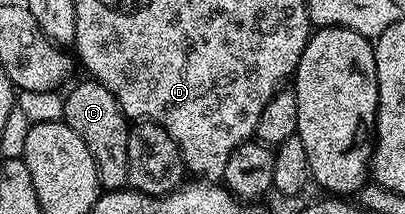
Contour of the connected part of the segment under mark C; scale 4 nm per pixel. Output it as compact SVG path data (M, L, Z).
M86 78L83 84L78 84L70 93L65 93L62 120L69 128L76 130L88 146L88 154L96 162L99 185L105 191L116 192L127 187L128 178L128 134L131 125L125 114L120 110L116 98L103 84L93 78Z

